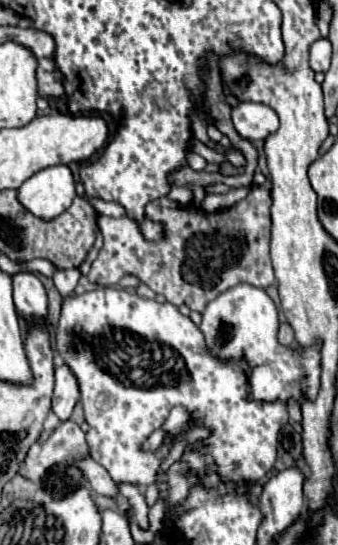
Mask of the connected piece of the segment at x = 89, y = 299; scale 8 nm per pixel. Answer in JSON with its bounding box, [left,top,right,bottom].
[56,287,288,503]

